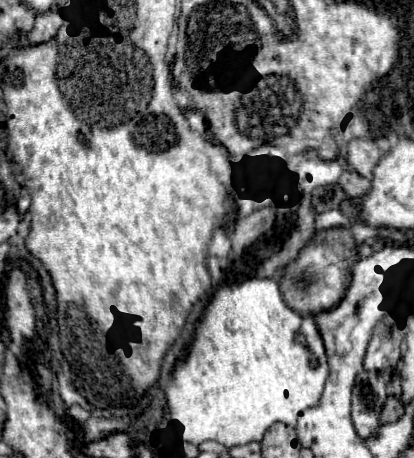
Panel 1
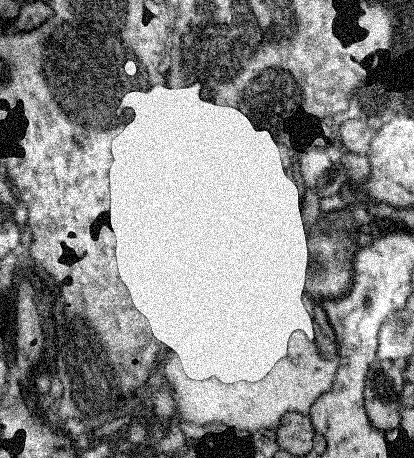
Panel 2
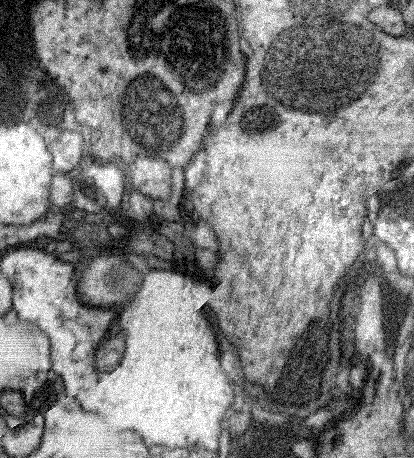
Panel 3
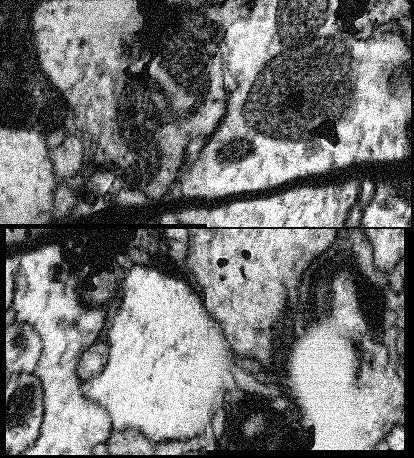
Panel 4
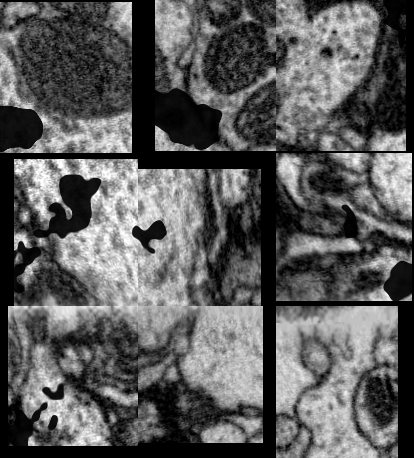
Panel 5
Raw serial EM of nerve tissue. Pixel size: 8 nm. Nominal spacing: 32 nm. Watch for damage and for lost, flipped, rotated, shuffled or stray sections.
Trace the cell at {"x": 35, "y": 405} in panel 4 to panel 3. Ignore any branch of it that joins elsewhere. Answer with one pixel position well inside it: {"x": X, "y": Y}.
{"x": 44, "y": 400}

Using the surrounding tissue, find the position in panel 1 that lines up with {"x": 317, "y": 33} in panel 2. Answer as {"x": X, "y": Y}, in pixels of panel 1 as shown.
{"x": 321, "y": 39}

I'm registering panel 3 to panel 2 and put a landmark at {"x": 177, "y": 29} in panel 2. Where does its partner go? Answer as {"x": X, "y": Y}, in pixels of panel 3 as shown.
{"x": 232, "y": 8}

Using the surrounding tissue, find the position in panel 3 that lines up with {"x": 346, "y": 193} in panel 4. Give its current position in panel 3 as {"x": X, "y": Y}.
{"x": 353, "y": 210}

